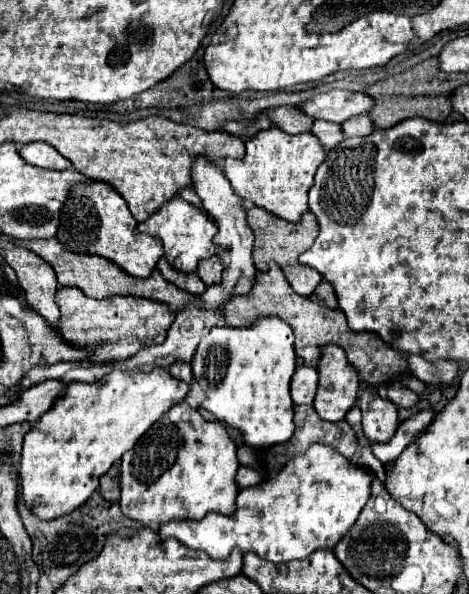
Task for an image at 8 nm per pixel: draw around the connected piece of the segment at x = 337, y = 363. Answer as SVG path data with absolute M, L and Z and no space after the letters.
M338 345L324 347L324 355L318 363L320 383L314 399L314 409L320 419L336 423L354 407L360 377L348 363L346 353Z

